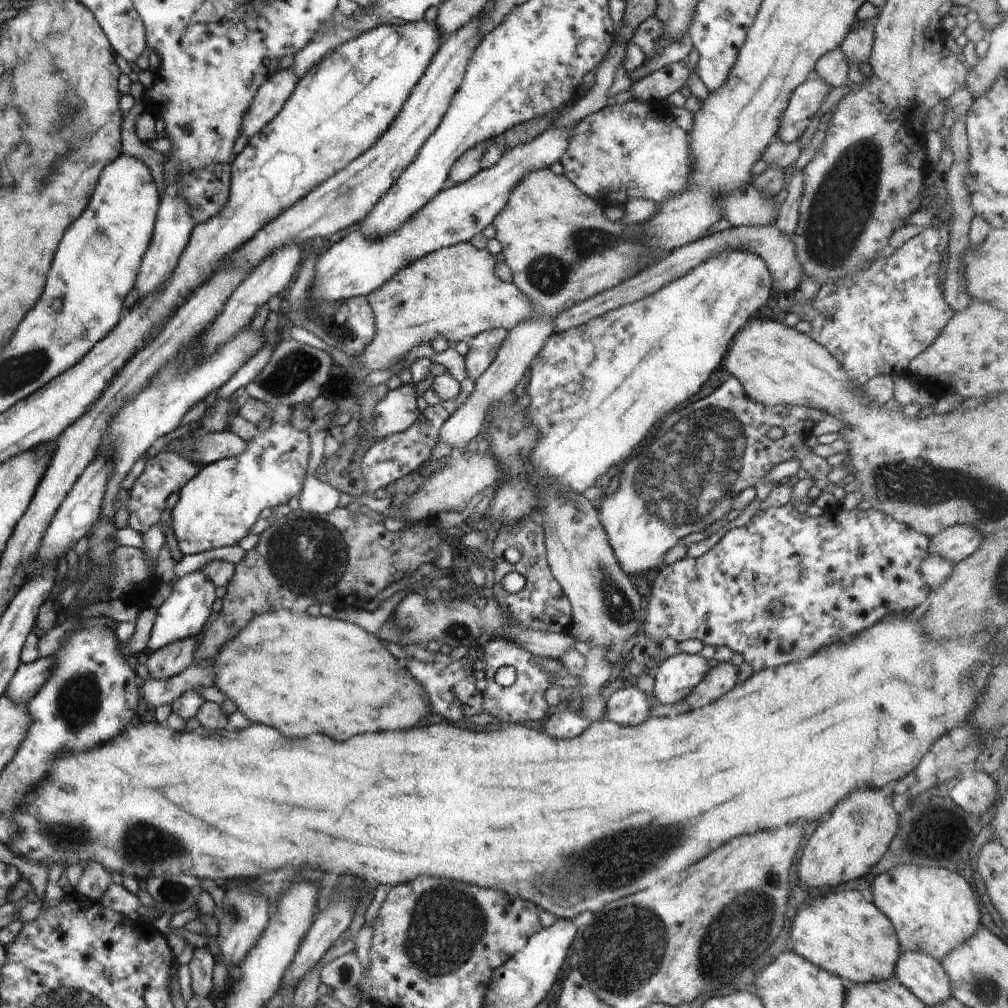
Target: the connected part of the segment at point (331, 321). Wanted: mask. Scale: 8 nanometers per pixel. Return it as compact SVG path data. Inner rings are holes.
M314 242L314 250L312 250L310 258L302 262L300 272L297 272L293 283L289 286L288 299L284 303L285 315L291 324L306 329L326 342L327 345L333 346L349 356L362 355L369 342L375 338L373 308L370 308L367 298L364 296L332 303L324 303L323 301L318 303L311 302L311 296L308 296L306 292L313 286L315 261L318 258L315 255L316 248L318 248L318 244Z

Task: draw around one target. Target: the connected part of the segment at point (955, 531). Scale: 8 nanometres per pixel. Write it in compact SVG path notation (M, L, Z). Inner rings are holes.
M951 526L929 539L929 554L958 564L972 556L983 540L983 536L970 526Z

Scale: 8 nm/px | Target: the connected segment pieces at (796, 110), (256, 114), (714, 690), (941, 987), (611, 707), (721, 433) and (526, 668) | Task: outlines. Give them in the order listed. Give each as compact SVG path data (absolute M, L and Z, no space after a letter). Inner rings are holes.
M816 72L791 95L783 115L778 138L790 143L802 137L813 116L821 108L830 90L829 84Z
M291 67L268 76L244 114L240 134L249 140L259 134L280 113L292 96L297 82L298 78Z
M731 660L727 662L722 661L718 666L710 667L708 674L702 678L702 682L699 682L699 684L695 686L695 689L684 698L683 704L688 705L690 710L698 710L722 698L722 696L730 692L736 684L738 684L738 667L736 667Z
M900 950L894 978L928 1007L952 997L951 983L940 962L921 951Z
M634 681L632 686L623 686L608 697L604 719L620 726L637 725L650 716L650 708L646 694L640 692Z
M734 376L718 386L710 396L684 410L672 412L656 430L652 430L652 438L648 438L646 448L640 446L636 456L623 466L617 490L608 496L604 494L596 503L600 524L622 572L626 576L636 576L663 567L670 548L682 542L682 538L704 532L723 519L732 510L732 500L745 488L759 486L771 468L790 460L796 452L795 446L812 435L813 427L825 416L824 411L813 407L763 406L745 394L742 384ZM777 426L782 428L784 436L774 441L767 433Z
M492 638L486 642L481 650L481 657L486 662L485 679L488 686L483 691L483 712L494 716L500 722L512 722L512 725L539 725L547 717L544 694L552 688L552 674L540 669L536 656L526 650L512 647L508 640ZM502 666L514 666L517 676L515 682L509 687L498 685L494 681L494 674Z

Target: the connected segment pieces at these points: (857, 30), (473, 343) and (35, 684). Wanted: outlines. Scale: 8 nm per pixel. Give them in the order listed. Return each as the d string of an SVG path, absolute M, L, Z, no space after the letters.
M875 20L858 21L840 46L844 57L852 63L866 63L873 50Z
M493 329L482 332L475 338L468 340L470 350L465 356L467 374L471 380L476 381L496 359L498 350L506 341L505 329Z
M54 656L39 657L31 664L21 665L18 673L7 687L8 699L15 700L16 703L26 705L38 690L43 688L44 682L49 677L51 668L55 665Z

